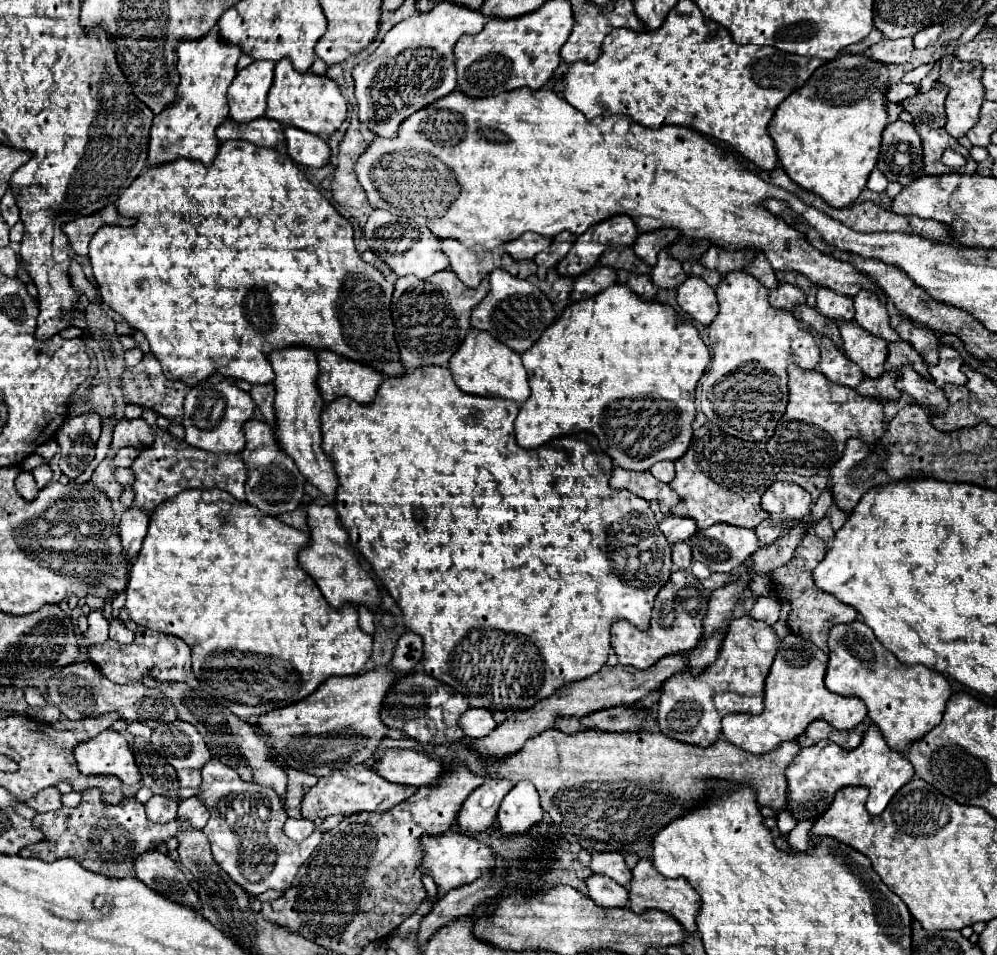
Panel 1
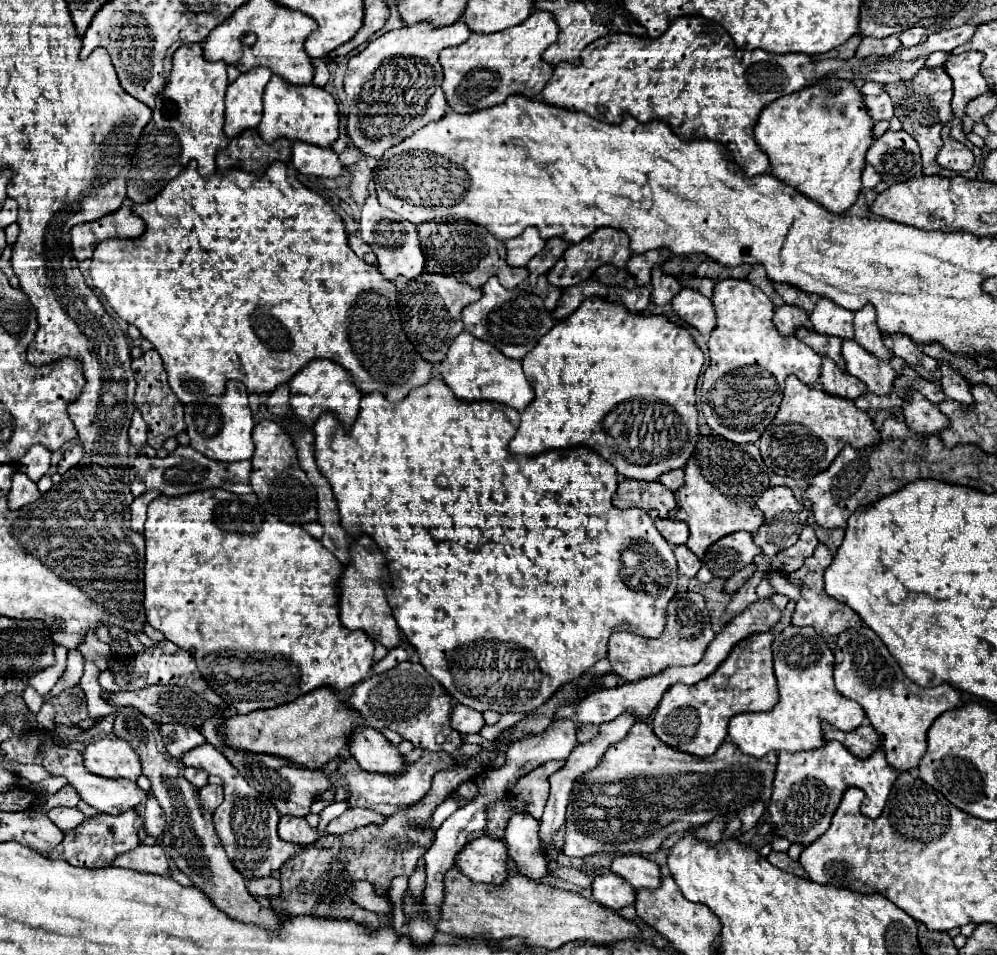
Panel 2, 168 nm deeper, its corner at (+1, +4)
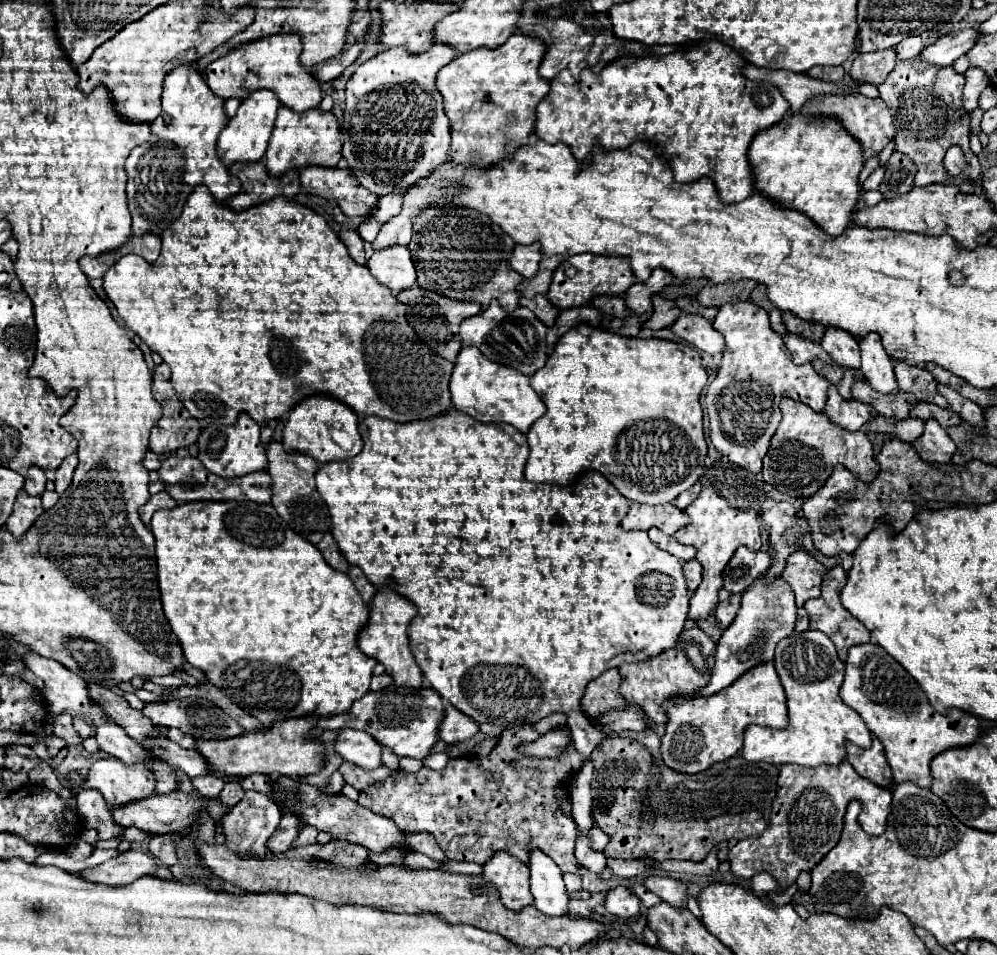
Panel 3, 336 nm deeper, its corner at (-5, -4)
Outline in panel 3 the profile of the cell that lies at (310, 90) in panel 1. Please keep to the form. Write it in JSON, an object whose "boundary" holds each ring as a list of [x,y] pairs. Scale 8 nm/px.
{"boundary":[[[286,105],[278,107],[276,123],[272,129],[272,137],[266,149],[264,165],[270,175],[282,175],[284,171],[306,165],[320,165],[320,167],[336,167],[342,157],[342,141],[340,141],[340,123],[332,111],[322,109],[308,109],[296,113]]]}

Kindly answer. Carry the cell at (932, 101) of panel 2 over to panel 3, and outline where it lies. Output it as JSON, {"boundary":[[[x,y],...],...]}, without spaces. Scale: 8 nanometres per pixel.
{"boundary":[[[898,61],[888,79],[878,87],[880,97],[890,105],[896,123],[896,151],[906,153],[918,165],[916,185],[932,185],[932,183],[958,183],[946,175],[942,165],[944,153],[950,143],[958,143],[964,149],[968,165],[974,167],[974,181],[980,175],[978,157],[970,151],[970,115],[962,107],[962,89],[964,75],[958,75],[952,67],[936,67],[936,65],[906,65],[906,61]]]}

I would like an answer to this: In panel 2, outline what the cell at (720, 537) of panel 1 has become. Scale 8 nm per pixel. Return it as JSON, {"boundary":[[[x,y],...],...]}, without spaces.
{"boundary":[[[736,531],[736,533],[722,537],[708,549],[708,553],[704,557],[704,565],[712,571],[714,577],[728,579],[736,571],[750,565],[752,559],[760,553],[762,551],[760,551],[760,547],[754,545],[750,533]]]}

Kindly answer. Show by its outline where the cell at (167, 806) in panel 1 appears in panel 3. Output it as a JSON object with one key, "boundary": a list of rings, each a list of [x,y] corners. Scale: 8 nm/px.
{"boundary":[[[164,833],[164,835],[152,835],[150,837],[150,843],[148,843],[148,849],[154,857],[158,857],[164,865],[172,867],[176,865],[176,851],[174,851],[174,841],[172,841],[172,835],[170,833]]]}

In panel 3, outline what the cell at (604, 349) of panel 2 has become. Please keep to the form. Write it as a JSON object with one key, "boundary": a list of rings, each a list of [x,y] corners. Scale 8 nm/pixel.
{"boundary":[[[588,323],[576,325],[574,329],[570,329],[570,333],[566,333],[554,347],[554,353],[548,357],[546,365],[542,369],[538,369],[532,377],[530,377],[530,385],[532,389],[540,395],[540,399],[544,401],[544,405],[548,407],[548,411],[536,421],[532,423],[530,431],[526,433],[528,437],[528,447],[530,447],[530,455],[526,461],[526,469],[524,469],[524,477],[534,481],[534,483],[570,483],[576,479],[576,475],[580,475],[582,471],[600,471],[610,483],[614,483],[618,487],[618,491],[636,501],[636,503],[646,503],[646,505],[664,505],[664,503],[672,503],[682,491],[690,489],[702,475],[704,469],[704,457],[706,457],[706,441],[704,441],[704,427],[702,427],[702,405],[700,405],[700,393],[704,389],[708,381],[708,371],[702,367],[702,359],[700,353],[694,347],[676,343],[676,341],[666,341],[666,339],[642,339],[642,337],[624,337],[612,331],[604,331],[598,327],[592,327]]]}

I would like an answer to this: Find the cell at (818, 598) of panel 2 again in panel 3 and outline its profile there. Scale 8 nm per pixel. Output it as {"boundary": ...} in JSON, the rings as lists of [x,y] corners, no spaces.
{"boundary":[[[836,565],[834,569],[828,569],[822,575],[822,593],[820,593],[820,597],[818,599],[810,599],[810,601],[804,603],[804,609],[808,611],[808,617],[810,617],[810,629],[826,633],[834,641],[842,661],[846,659],[848,647],[870,641],[870,631],[856,617],[852,617],[840,603],[840,591],[842,591],[844,585],[846,585],[846,571],[842,569],[842,565]]]}

